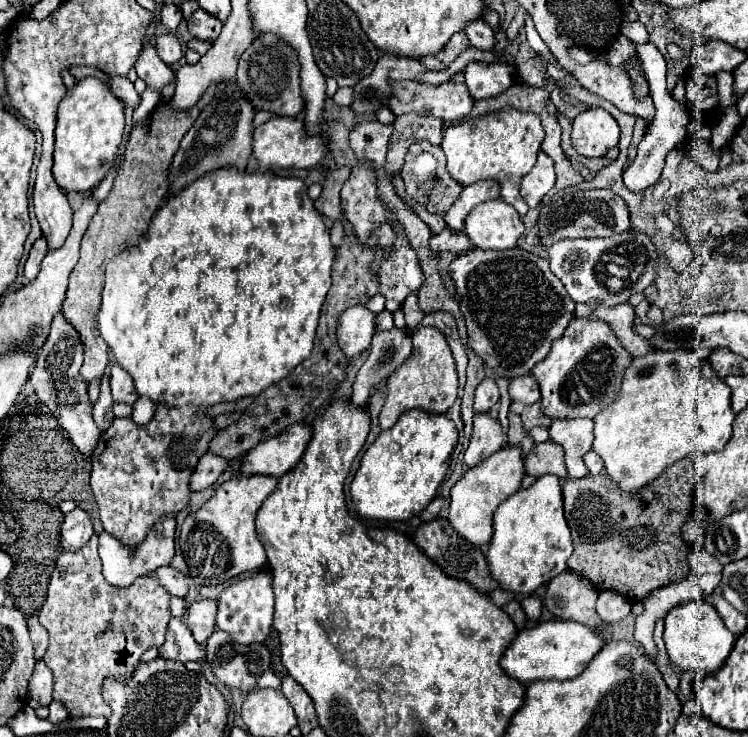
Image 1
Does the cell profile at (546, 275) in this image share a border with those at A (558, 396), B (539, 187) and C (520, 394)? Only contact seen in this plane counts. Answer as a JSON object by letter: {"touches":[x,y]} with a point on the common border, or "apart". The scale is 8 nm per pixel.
{"A":{"touches":[551,345]},"B":"apart","C":{"touches":[520,375]}}

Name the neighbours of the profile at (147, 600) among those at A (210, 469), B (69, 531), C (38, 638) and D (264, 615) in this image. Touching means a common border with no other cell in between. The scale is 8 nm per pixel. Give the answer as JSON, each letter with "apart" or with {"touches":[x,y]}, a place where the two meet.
{"A":"apart","B":{"touches":[78,550]},"C":{"touches":[47,634]},"D":"apart"}

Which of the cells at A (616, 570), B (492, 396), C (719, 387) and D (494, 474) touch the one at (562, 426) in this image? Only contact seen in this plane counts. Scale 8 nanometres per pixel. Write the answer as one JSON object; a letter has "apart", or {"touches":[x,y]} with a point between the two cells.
{"A":{"touches":[579,477]},"B":"apart","C":{"touches":[593,433]},"D":"apart"}

